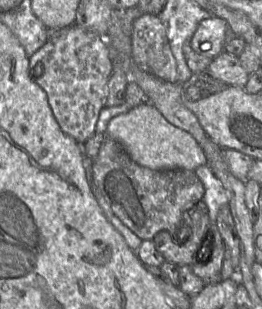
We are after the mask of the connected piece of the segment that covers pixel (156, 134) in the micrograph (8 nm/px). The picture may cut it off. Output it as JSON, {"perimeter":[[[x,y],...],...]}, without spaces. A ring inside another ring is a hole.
{"perimeter":[[[151,103],[140,104],[113,117],[106,134],[117,141],[136,163],[153,170],[195,171],[197,167],[207,165],[206,156],[194,137],[168,122]]]}

